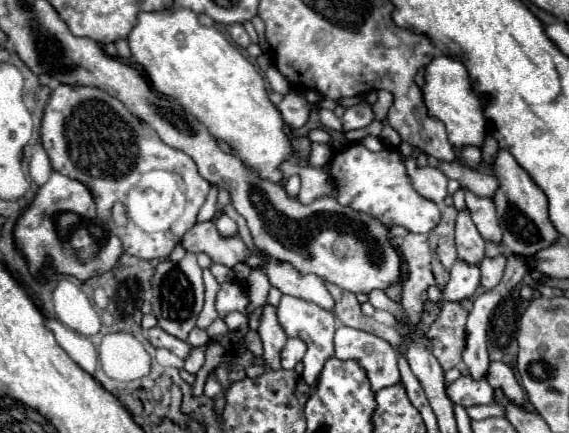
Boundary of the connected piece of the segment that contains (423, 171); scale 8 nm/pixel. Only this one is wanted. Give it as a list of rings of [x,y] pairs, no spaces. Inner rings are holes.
[[[401,143],[399,151],[405,155],[405,167],[407,167],[407,173],[411,177],[413,187],[417,189],[417,193],[423,195],[425,199],[437,203],[437,205],[443,205],[443,199],[449,195],[447,193],[447,181],[449,179],[435,167],[429,167],[429,165],[417,167],[415,159],[411,157],[411,145],[409,143]]]

